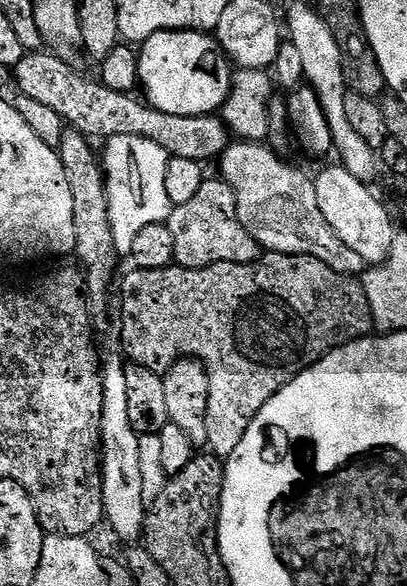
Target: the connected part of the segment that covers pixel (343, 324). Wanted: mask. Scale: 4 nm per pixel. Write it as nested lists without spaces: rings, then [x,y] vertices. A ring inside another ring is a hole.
[[[267,253],[253,263],[244,265],[217,263],[204,269],[180,269],[178,267],[135,269],[123,281],[123,345],[127,348],[126,356],[134,364],[149,367],[149,371],[160,375],[166,373],[169,367],[173,367],[173,363],[177,363],[185,357],[194,357],[196,361],[203,362],[203,367],[209,377],[209,411],[205,415],[206,448],[220,459],[229,458],[233,455],[233,451],[237,451],[237,443],[241,443],[241,439],[245,439],[245,431],[249,431],[249,423],[253,423],[253,419],[259,414],[261,407],[265,407],[265,403],[269,399],[273,399],[273,395],[277,391],[281,391],[281,387],[285,387],[294,377],[304,373],[310,365],[316,365],[325,354],[332,353],[334,349],[340,349],[342,345],[372,336],[374,323],[362,280],[333,271],[333,267],[321,263],[321,259],[313,259],[305,255]]]

